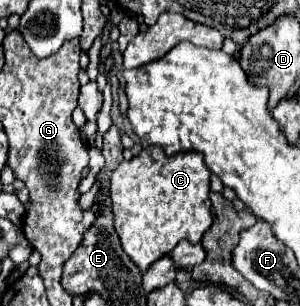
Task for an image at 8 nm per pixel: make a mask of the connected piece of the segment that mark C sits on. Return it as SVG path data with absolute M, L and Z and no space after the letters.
M146 147L130 161L122 161L110 175L110 201L114 213L114 229L120 237L120 245L124 253L138 265L140 271L146 271L154 261L168 255L182 239L190 243L198 243L200 237L212 225L210 211L210 171L200 153L180 153L180 155L164 155L162 147Z

